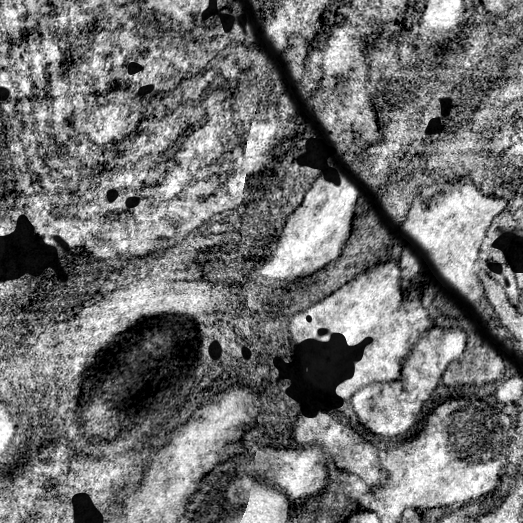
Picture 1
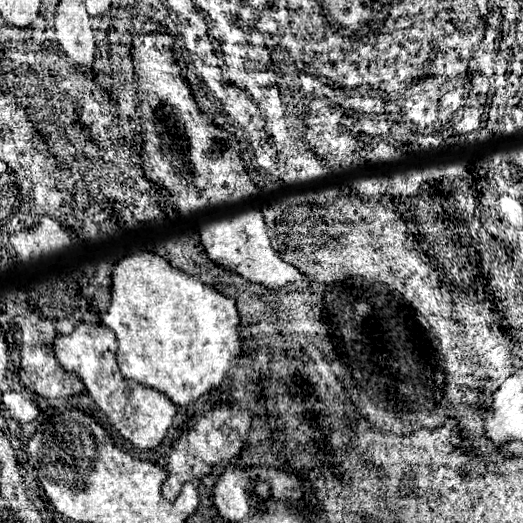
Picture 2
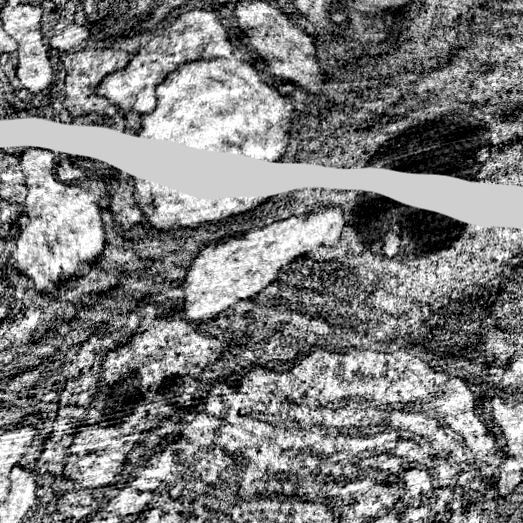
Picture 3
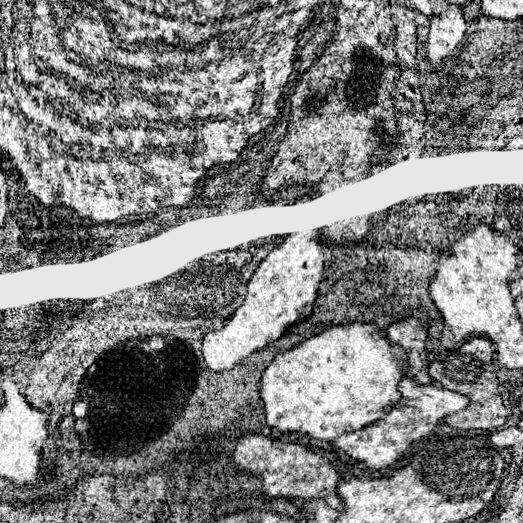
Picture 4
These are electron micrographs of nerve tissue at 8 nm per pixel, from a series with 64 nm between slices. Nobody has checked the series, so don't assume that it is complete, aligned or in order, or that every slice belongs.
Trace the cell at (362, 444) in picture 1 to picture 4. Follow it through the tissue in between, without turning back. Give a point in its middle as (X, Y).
(286, 470)

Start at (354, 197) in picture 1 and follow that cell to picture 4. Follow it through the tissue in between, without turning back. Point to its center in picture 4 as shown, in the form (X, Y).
(283, 289)

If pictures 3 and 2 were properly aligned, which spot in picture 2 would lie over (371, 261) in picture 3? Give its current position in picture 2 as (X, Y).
(348, 267)

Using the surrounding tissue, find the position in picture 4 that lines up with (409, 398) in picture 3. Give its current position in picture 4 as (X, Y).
(83, 176)

